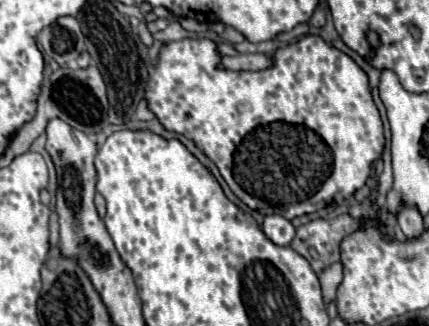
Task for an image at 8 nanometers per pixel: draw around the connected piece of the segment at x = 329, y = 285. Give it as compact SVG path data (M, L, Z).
M332 263L320 273L320 285L326 303L330 303L336 297L336 289L340 283L342 283L342 263Z

